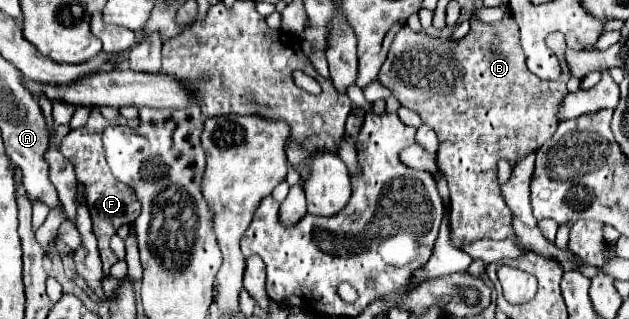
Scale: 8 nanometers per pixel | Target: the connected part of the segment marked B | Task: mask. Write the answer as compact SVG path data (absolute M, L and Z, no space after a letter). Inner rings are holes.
M504 16L500 22L494 24L484 24L482 20L472 18L470 32L458 42L434 38L422 32L416 34L408 26L402 26L398 36L394 36L388 58L378 74L378 80L392 90L400 104L418 112L440 140L436 156L438 168L446 176L450 188L450 238L456 246L476 238L514 240L514 230L510 226L510 208L506 208L496 180L498 160L506 158L514 164L522 156L526 156L526 152L536 152L546 140L550 140L560 122L556 114L568 94L566 84L572 78L572 72L564 58L564 50L558 52L562 76L558 78L558 82L548 82L528 70L518 40L518 26L512 16ZM436 82L454 84L438 92Z

